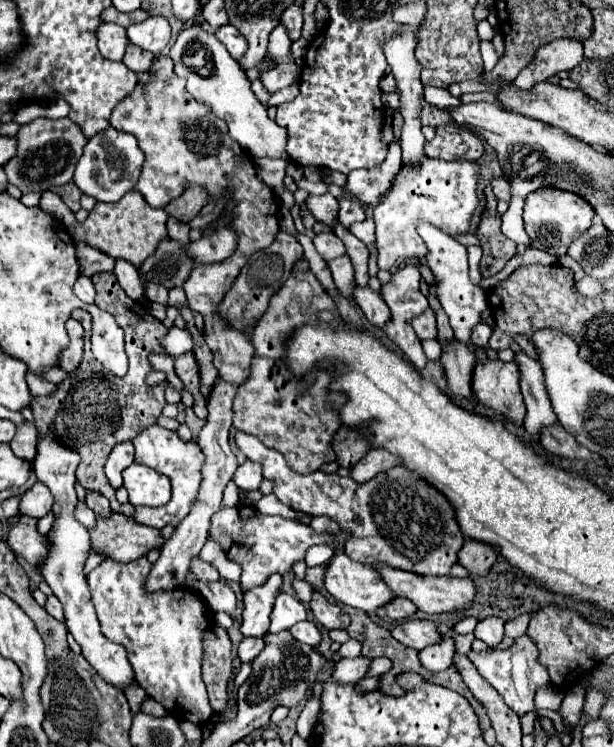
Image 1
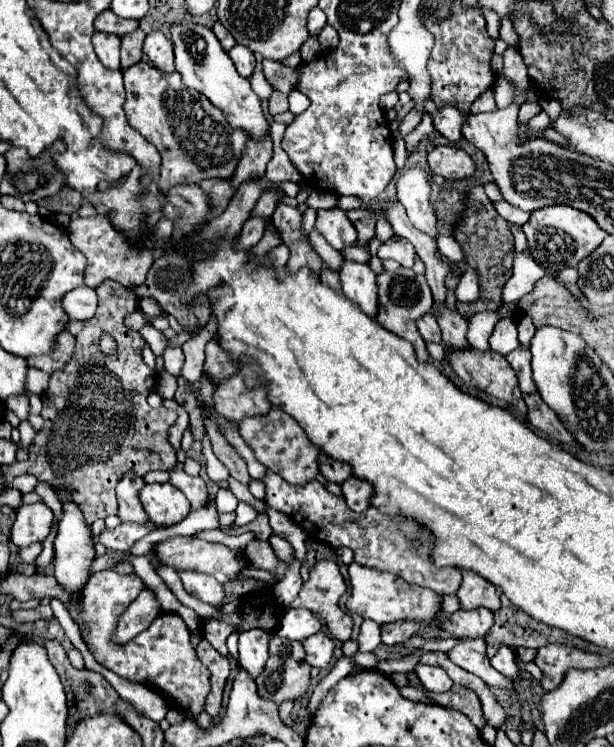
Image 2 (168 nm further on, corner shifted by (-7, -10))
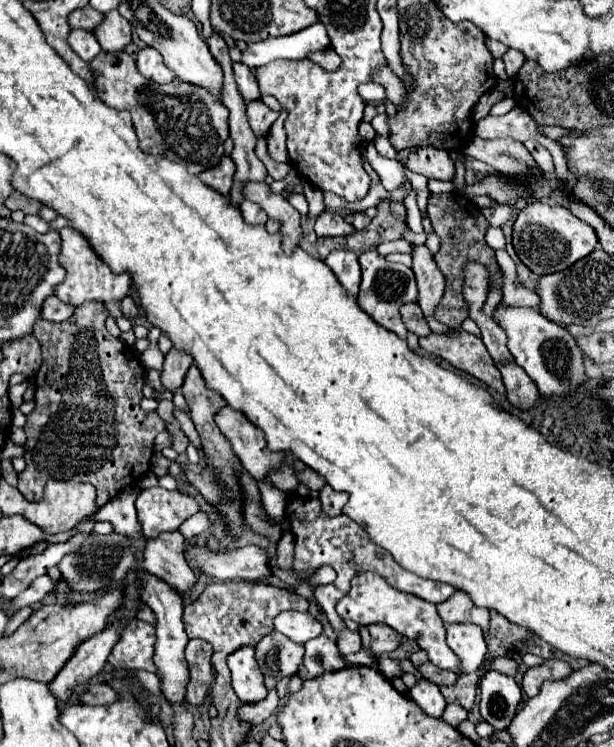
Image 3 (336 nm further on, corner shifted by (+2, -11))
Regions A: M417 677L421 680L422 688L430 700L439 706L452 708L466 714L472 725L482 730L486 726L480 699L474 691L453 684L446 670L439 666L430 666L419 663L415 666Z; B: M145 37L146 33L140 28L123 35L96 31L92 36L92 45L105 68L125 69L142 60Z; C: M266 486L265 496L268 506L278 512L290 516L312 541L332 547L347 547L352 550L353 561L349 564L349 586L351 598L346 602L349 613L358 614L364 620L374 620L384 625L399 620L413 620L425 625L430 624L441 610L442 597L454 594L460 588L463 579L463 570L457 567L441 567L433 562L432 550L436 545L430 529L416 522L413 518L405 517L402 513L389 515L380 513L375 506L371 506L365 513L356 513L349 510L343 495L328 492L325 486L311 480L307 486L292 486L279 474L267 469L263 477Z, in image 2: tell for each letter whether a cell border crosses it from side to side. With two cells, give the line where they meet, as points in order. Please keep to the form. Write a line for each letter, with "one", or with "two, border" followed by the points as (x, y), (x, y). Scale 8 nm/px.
A: two, border (453, 685), (443, 692), (425, 690)
B: two, border (121, 35), (119, 51), (121, 68)
C: two, border (353, 561), (380, 571), (394, 573), (412, 584), (435, 591), (441, 597)

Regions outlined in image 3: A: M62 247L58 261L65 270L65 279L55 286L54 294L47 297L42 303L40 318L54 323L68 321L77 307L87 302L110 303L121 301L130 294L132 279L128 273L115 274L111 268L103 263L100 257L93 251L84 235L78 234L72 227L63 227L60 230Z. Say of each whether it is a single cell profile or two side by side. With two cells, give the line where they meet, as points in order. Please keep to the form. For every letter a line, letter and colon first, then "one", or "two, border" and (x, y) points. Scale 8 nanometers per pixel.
A: two, border (53, 294), (64, 302), (75, 308)

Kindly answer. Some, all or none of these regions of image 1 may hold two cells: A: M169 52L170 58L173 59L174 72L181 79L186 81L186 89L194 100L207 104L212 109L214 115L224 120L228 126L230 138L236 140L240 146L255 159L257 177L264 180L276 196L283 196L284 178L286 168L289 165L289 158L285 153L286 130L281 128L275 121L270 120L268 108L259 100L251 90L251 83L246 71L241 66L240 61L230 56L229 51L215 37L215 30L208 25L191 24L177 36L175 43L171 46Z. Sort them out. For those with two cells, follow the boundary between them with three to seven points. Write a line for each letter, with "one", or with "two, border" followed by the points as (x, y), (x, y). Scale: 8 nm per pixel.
A: two, border (255, 159), (270, 157), (282, 158), (288, 161)

